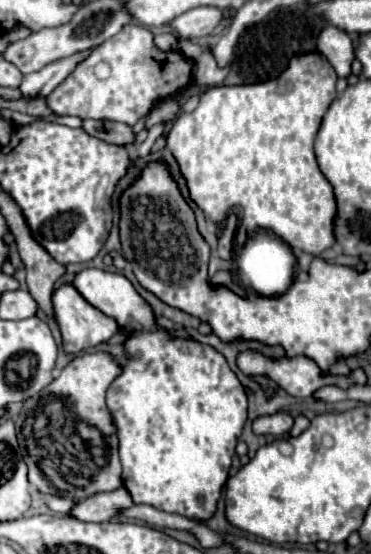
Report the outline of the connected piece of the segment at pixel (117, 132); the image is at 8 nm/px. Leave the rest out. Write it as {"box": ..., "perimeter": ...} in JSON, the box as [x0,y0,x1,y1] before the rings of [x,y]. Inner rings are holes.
{"box":[83,120,135,146],"perimeter":[[[85,120],[83,128],[95,136],[105,140],[107,144],[115,144],[115,146],[129,146],[135,144],[135,132],[129,124],[117,124],[117,122],[109,122],[109,120]]]}

